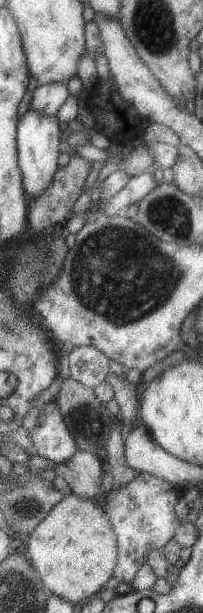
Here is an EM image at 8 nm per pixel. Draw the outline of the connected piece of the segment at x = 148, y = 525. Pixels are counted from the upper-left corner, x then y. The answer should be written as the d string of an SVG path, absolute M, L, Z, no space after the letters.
M138 472L125 487L106 493L102 504L109 516L118 543L117 565L113 577L130 584L139 567L146 563L145 557L151 549L162 549L169 540L174 539L175 531L183 520L175 514L175 504L183 491L173 483L153 474Z

